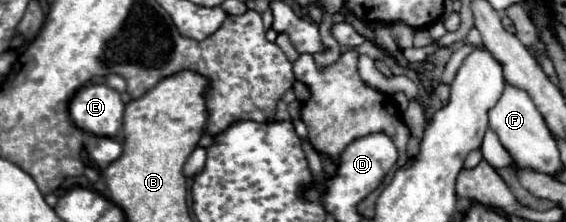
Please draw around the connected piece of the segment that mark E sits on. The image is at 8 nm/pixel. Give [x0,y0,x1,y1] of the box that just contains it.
[70,84,124,136]

